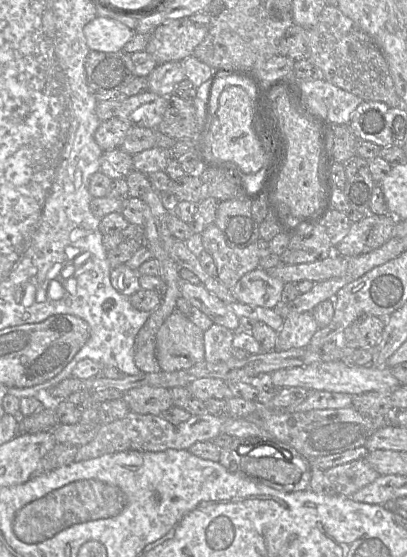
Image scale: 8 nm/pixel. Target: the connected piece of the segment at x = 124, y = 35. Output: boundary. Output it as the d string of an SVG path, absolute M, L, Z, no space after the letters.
M97 16L84 27L84 37L89 51L123 51L134 31L116 17Z

